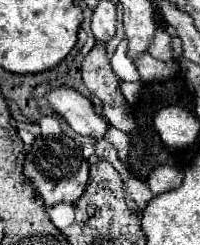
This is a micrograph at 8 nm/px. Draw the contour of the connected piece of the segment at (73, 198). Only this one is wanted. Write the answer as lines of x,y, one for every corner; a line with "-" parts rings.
36,137
24,159
24,179
36,189
44,205
76,203
88,185
88,163
82,157
80,145
74,139
62,137

